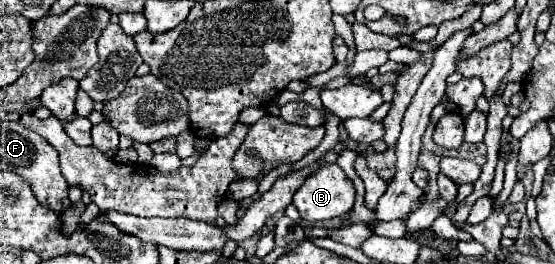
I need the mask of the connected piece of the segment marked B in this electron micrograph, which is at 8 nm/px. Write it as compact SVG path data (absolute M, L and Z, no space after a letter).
M323 162L315 172L311 172L303 180L303 184L297 188L295 198L293 198L295 208L299 210L299 214L305 222L321 222L321 220L341 216L347 210L351 210L353 200L355 200L353 182L347 178L347 174L341 170L339 164L329 164L329 162Z

